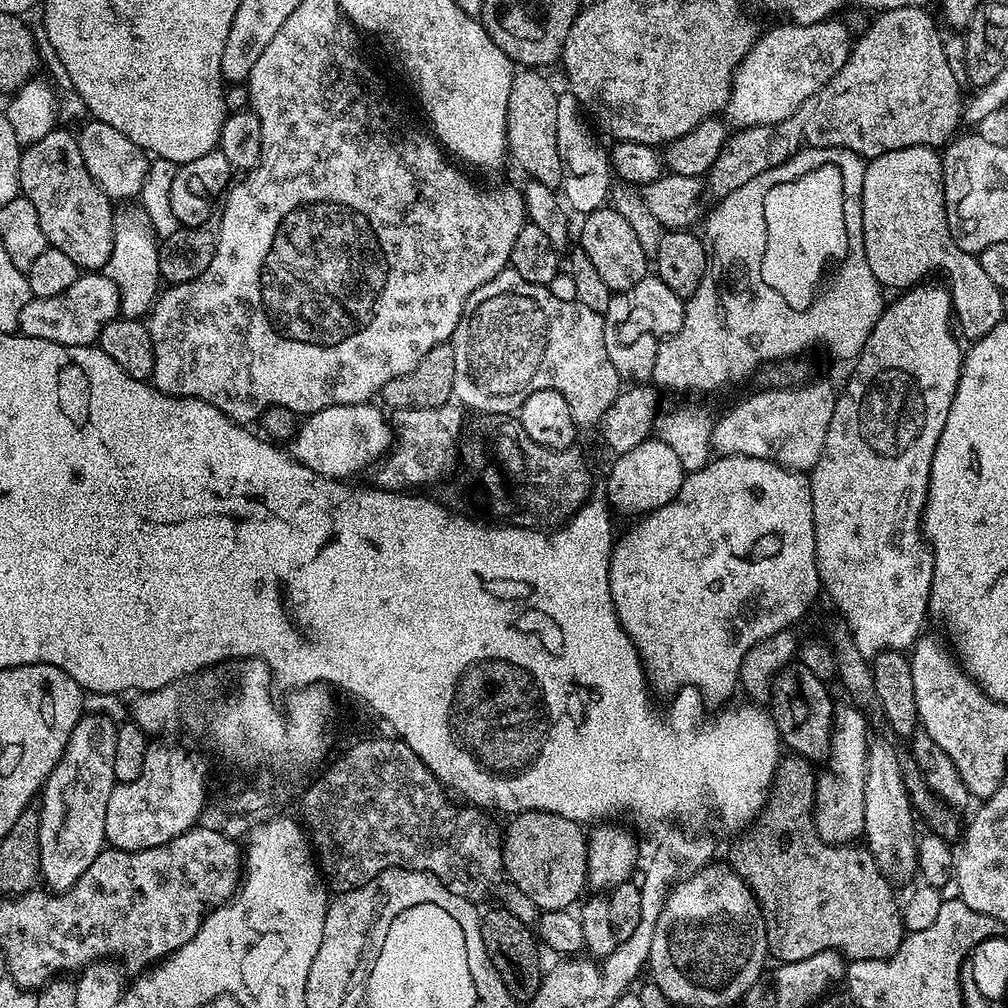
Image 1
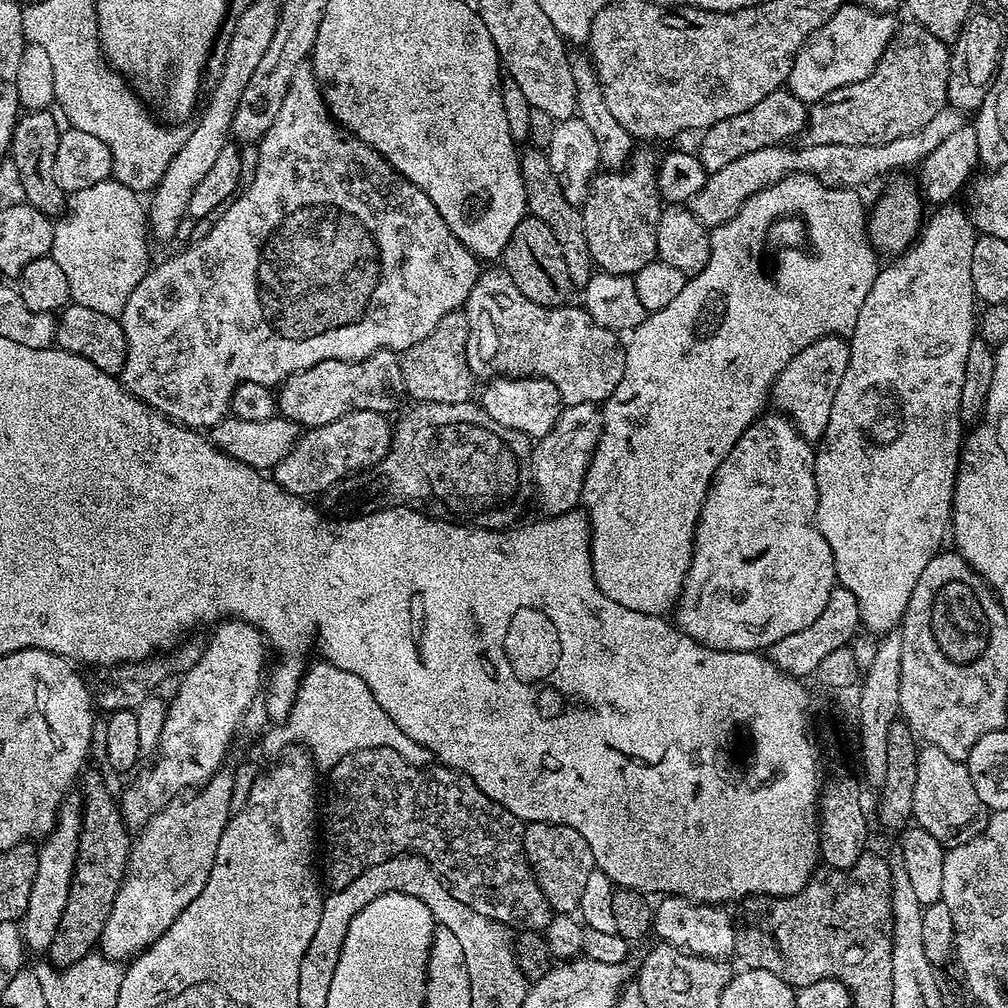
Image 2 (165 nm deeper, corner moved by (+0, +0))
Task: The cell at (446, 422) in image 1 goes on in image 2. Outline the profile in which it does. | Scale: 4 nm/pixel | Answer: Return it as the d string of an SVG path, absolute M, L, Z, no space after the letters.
M358 410L305 431L296 441L295 447L278 461L274 469L274 479L280 487L296 496L312 498L315 492L339 485L353 474L363 474L375 469L389 450L392 449L394 424L385 413Z

